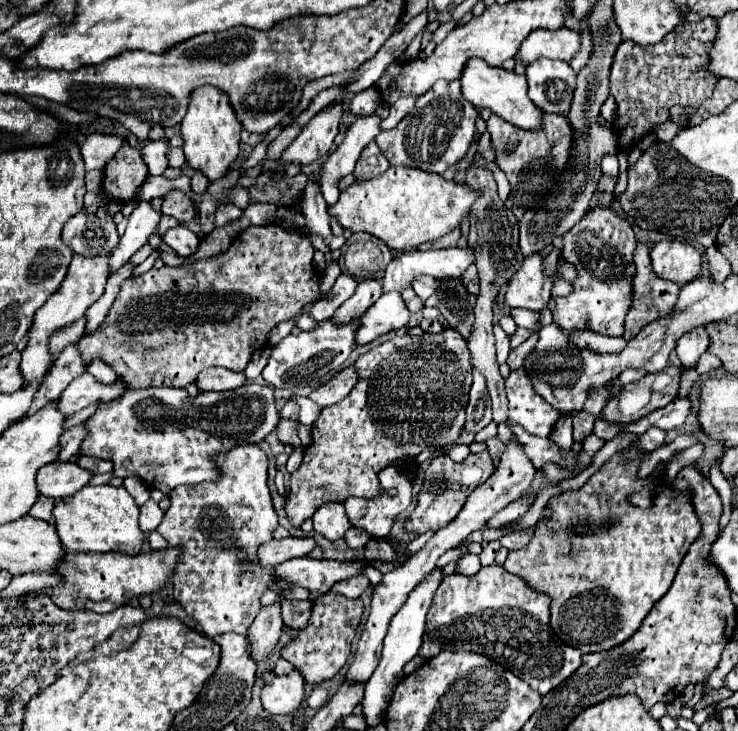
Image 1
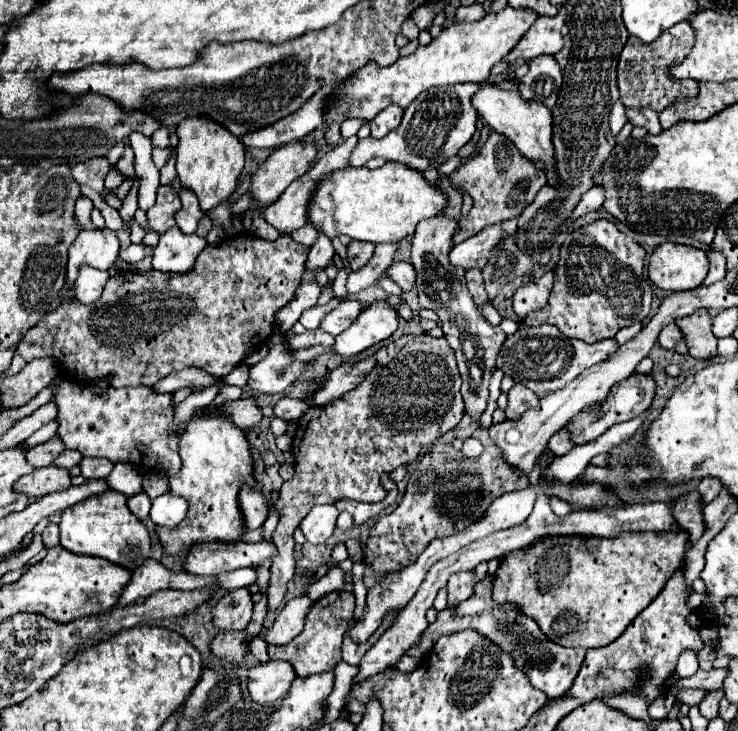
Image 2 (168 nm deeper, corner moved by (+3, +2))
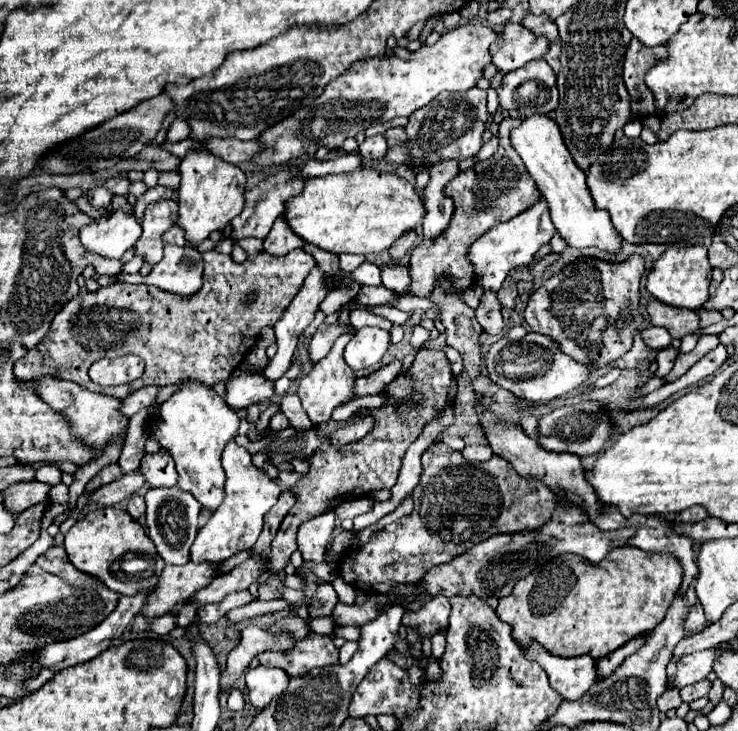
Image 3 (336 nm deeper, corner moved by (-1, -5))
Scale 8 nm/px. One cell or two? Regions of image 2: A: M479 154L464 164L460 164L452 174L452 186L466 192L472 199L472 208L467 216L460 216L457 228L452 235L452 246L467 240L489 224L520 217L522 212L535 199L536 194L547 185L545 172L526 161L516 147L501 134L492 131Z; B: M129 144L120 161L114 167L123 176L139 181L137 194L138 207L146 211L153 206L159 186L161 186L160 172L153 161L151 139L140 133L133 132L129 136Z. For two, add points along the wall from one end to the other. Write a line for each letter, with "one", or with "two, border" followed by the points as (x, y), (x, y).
A: one
B: two, border (129, 145), (133, 152), (133, 172), (135, 178)

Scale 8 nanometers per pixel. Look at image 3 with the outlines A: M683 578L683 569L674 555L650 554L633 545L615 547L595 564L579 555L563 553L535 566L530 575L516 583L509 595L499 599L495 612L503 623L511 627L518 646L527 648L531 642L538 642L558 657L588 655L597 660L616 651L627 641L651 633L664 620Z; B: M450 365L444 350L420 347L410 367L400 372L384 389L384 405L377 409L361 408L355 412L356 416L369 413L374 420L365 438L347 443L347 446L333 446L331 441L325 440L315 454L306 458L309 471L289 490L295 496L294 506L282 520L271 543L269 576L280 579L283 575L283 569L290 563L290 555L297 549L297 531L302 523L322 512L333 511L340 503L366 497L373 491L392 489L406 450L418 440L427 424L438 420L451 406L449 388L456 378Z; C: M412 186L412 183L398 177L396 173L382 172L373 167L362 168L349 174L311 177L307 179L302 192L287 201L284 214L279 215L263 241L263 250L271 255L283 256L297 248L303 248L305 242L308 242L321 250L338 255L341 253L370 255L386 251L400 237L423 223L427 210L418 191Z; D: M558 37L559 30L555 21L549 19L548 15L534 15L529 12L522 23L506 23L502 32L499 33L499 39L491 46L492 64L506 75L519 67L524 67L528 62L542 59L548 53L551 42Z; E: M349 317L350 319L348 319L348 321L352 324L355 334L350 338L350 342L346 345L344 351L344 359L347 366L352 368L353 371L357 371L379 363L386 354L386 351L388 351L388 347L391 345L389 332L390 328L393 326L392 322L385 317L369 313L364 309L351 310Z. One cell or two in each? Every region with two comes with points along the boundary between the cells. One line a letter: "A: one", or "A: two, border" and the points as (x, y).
A: one
B: one
C: two, border (283, 214), (287, 224), (305, 241)
D: two, border (520, 24), (523, 24), (537, 34), (541, 34), (550, 42)
E: two, border (355, 330), (362, 326), (373, 325), (384, 328), (388, 332)

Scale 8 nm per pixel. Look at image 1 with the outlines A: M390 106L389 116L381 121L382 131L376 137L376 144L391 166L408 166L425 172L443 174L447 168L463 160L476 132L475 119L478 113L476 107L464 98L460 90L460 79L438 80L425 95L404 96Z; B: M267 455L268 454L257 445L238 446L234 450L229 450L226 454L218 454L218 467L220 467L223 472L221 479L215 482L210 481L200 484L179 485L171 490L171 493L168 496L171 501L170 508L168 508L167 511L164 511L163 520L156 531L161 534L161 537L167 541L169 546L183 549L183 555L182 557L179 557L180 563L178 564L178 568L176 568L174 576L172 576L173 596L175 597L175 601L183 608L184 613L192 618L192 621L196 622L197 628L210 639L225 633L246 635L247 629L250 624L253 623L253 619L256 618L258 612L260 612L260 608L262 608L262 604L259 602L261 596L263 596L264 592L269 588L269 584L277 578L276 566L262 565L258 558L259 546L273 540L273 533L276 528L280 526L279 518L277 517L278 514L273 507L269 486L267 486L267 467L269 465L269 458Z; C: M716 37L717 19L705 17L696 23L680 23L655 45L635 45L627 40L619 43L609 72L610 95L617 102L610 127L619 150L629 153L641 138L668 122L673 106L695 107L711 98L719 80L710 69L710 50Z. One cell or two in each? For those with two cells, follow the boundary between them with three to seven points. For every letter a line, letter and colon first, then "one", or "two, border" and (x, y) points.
A: two, border (418, 97), (414, 106), (393, 127), (382, 130)
B: one
C: one

